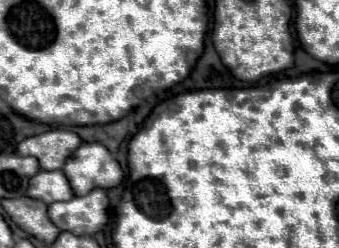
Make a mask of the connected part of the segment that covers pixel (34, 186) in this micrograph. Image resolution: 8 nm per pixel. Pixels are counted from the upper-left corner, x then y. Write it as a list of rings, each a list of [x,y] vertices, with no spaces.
[[[39,171],[29,181],[27,197],[41,199],[47,205],[55,201],[69,201],[73,199],[73,189],[63,171]]]

